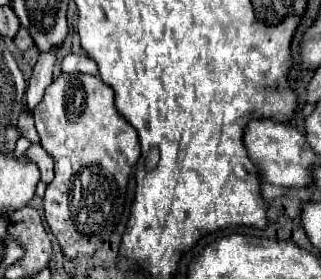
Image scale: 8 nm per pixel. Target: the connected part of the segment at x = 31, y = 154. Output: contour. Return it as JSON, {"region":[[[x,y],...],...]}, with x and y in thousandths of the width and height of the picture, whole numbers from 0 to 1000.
{"region":[[[97,516],[97,530],[78,545],[72,566],[103,581],[103,588],[115,588],[115,602],[128,616],[128,645],[140,659],[153,659],[165,645],[165,631],[171,631],[165,624],[165,573],[159,573],[159,559],[121,516]]]}

